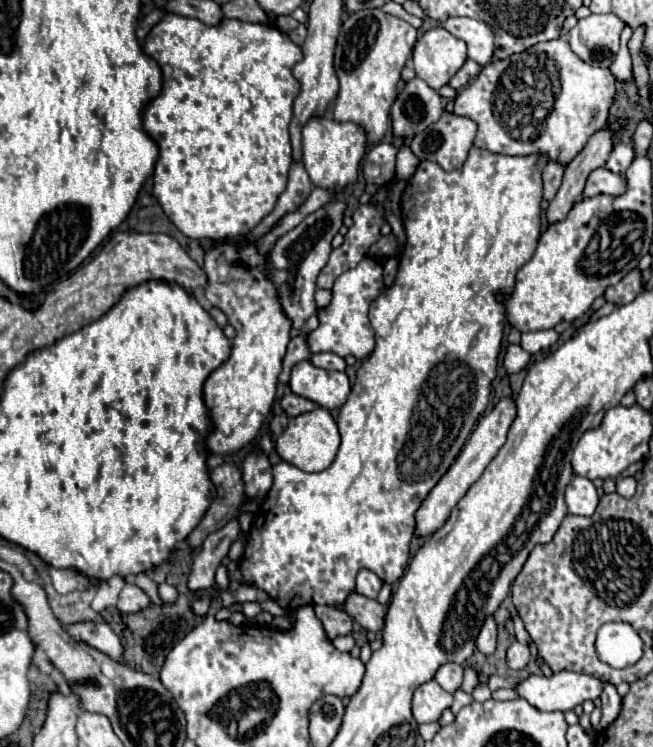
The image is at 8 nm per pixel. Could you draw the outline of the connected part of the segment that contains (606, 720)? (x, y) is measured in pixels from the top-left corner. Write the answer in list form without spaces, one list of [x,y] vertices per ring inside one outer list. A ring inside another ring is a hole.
[[[609,683],[605,685],[601,701],[603,701],[603,705],[601,705],[603,715],[601,715],[601,723],[597,727],[599,731],[603,731],[605,727],[609,727],[609,723],[613,723],[613,719],[617,719],[617,715],[621,711],[621,697],[615,691],[615,685],[609,685]]]

